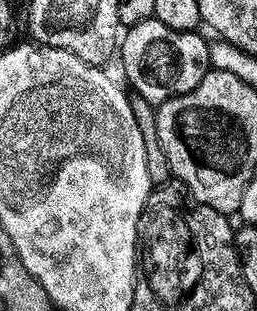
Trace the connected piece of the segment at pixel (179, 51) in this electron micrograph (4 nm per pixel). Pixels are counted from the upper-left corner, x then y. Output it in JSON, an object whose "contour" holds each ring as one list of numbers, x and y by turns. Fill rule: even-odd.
{"contour":[[155,20,140,23,121,38,120,61,121,57,126,77,134,84,133,92,144,95,156,107,200,87,212,69,207,38,198,33,172,31]]}

